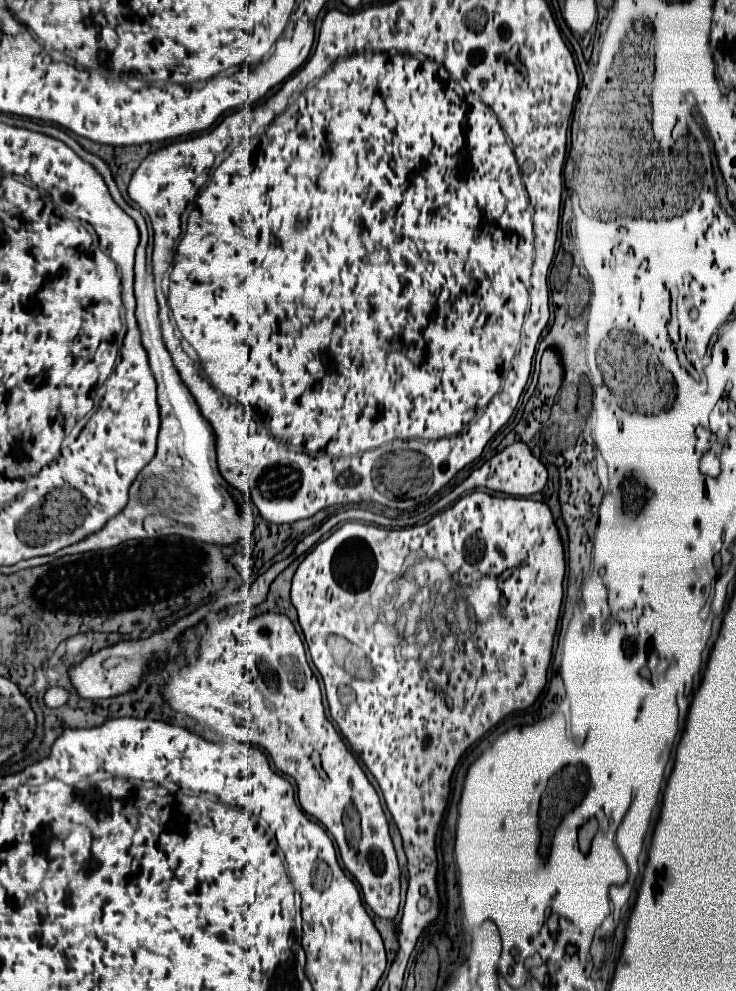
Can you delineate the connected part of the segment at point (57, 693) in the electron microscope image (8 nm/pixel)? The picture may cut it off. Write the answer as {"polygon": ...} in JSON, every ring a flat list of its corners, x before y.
{"polygon":[[49,688,43,696,45,700,45,706,49,708,57,708,57,706,63,706,67,702,67,692,63,688]]}

